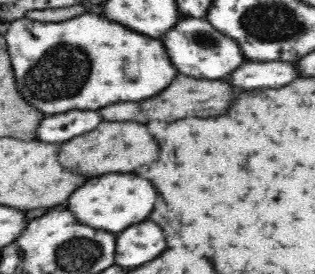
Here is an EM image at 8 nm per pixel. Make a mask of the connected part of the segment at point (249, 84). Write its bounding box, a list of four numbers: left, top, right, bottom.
[227,61,299,89]

